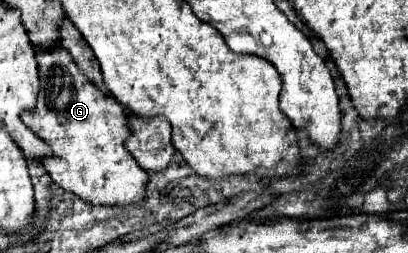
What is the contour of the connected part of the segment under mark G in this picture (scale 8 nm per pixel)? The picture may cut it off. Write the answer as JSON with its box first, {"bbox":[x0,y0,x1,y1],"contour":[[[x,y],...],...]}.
{"bbox":[21,47,149,205],"contour":[[[63,47],[53,51],[37,49],[37,61],[41,91],[35,109],[27,109],[21,119],[53,149],[53,157],[43,159],[43,167],[53,183],[89,205],[143,205],[149,173],[137,165],[125,147],[131,129],[123,105],[97,91],[95,85],[79,73]]]}

